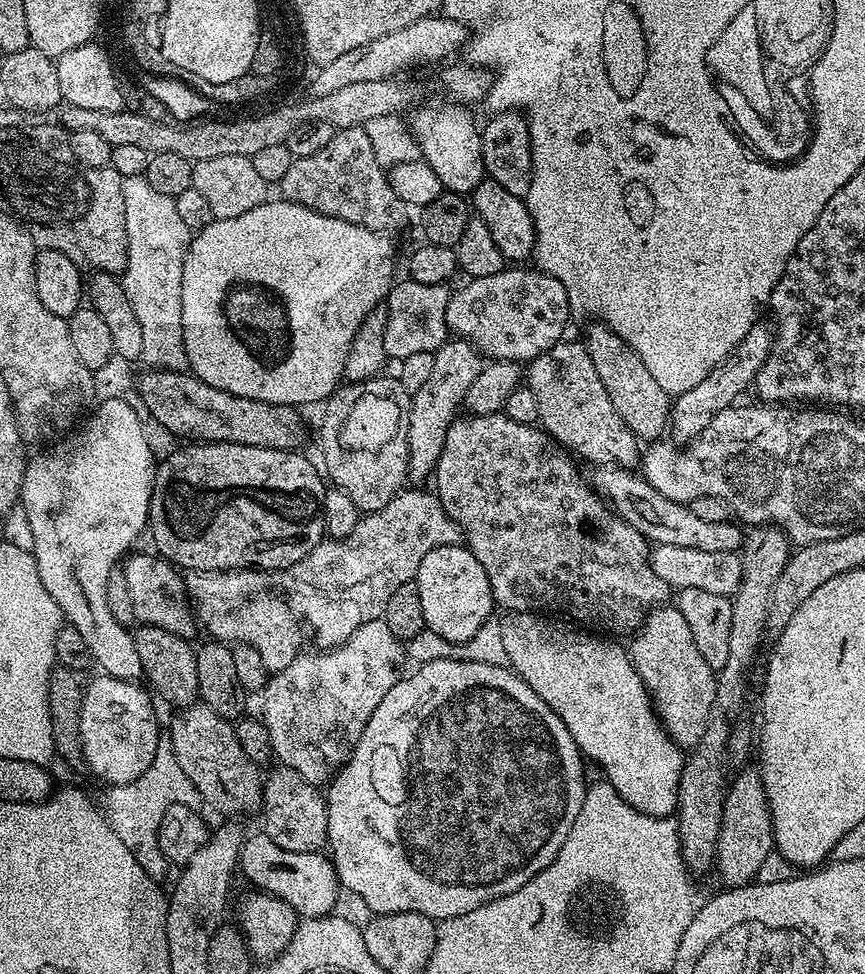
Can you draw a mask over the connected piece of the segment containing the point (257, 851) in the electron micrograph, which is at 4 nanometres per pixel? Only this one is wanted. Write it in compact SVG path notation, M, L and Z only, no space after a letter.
M256 830L253 836L251 833L245 839L240 848L238 872L252 883L253 889L277 896L279 900L289 904L300 918L329 915L335 909L332 907L335 906L340 892L342 893L336 868L323 851L282 850L282 846L272 841L263 830Z

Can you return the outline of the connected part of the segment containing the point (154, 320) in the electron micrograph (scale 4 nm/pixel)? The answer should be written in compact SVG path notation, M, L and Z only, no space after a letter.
M125 176L122 180L122 202L126 202L126 238L128 257L120 276L120 285L134 306L134 314L142 326L142 360L149 369L165 368L171 372L183 372L188 368L186 346L182 338L182 266L188 253L188 243L193 233L178 218L175 196L161 194L154 190L144 176Z

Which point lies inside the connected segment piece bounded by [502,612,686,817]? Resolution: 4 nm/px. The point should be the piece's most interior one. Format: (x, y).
(591, 683)

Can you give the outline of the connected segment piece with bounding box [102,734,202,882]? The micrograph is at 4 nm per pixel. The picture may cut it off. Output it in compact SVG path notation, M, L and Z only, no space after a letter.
M166 734L161 735L158 750L154 750L154 762L150 762L150 767L139 778L134 778L134 782L117 784L107 791L102 811L110 830L118 834L118 838L126 845L126 850L134 854L134 862L138 862L138 866L142 866L142 870L146 870L152 880L163 881L163 876L170 871L170 865L158 846L158 826L162 822L162 814L166 814L170 806L199 809L202 804L194 782L186 778L182 766L178 766L178 758L174 758L172 739Z

